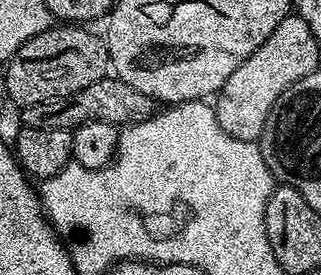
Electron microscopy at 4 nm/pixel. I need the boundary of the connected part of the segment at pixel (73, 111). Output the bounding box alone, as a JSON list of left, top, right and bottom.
[20,76,158,130]

